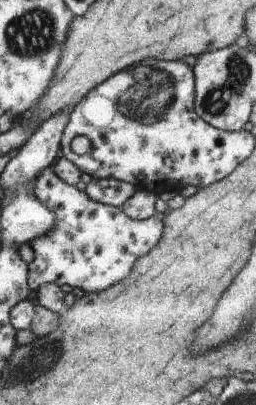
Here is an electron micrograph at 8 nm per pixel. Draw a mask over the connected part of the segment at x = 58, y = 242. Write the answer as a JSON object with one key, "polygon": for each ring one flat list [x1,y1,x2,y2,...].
{"polygon":[[46,167,38,176,35,195,57,214,59,223,52,236,40,237,30,243,34,250,34,259,29,264,33,297,48,283,68,284,85,293,106,290,127,279,138,260,158,246,165,234,163,219,134,220,117,206,92,200,85,190,80,191,62,180,54,167]]}

